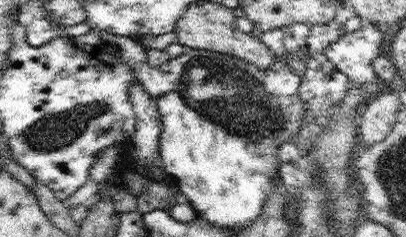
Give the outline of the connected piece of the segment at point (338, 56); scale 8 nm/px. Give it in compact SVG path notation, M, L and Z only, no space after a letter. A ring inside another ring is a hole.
M371 23L358 30L347 32L335 43L325 48L325 55L348 75L349 88L366 87L365 101L379 94L383 85L377 84L374 59L379 56L379 46L383 41L384 30Z

